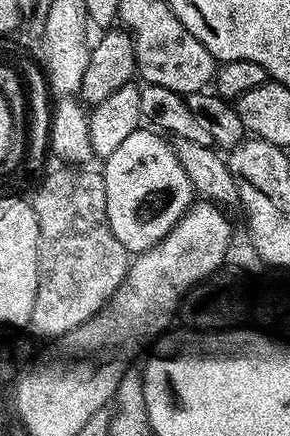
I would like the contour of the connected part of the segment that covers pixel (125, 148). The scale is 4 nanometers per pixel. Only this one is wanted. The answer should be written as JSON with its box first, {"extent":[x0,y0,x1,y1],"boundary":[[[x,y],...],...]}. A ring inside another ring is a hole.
{"extent":[101,128,196,256],"boundary":[[[140,128],[132,132],[132,136],[120,143],[120,148],[112,152],[112,156],[104,159],[104,169],[101,171],[104,187],[107,188],[107,216],[108,224],[112,232],[120,240],[120,244],[129,251],[131,255],[137,256],[151,250],[172,228],[176,225],[187,210],[190,209],[196,198],[196,191],[184,164],[180,164],[178,151],[173,145],[169,146],[161,133],[150,128]]]}

